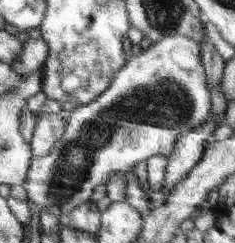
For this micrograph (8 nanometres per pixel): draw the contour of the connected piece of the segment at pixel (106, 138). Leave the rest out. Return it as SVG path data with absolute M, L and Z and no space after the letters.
M174 32L171 35L159 39L159 42L152 44L138 56L130 55L125 66L120 68L119 72L115 74L115 78L113 78L111 84L107 87L107 90L104 90L97 98L95 98L95 100L93 100L93 102L88 102L87 104L71 110L70 117L66 119L63 136L54 145L51 152L43 156L32 156L30 167L27 171L27 178L22 185L25 187L25 191L27 191L27 202L29 206L31 206L34 221L37 219L37 215L39 215L41 209L47 208L49 213L59 217L61 213L69 213L69 211L80 205L89 203L95 187L106 184L106 182L117 172L124 171L126 173L129 169L133 169L135 164L141 162L141 160L147 160L150 156L158 154L164 154L167 157L172 151L173 145L177 142L178 136L202 125L202 122L209 116L211 107L211 95L208 90L206 72L204 71L204 66L201 62L200 46L192 38Z

